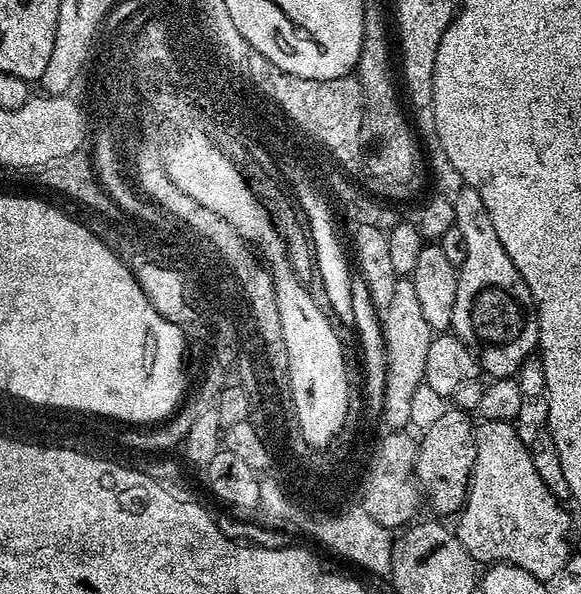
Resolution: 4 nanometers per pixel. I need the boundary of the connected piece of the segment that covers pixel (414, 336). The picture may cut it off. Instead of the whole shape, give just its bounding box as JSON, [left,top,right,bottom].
[379,278,433,430]

